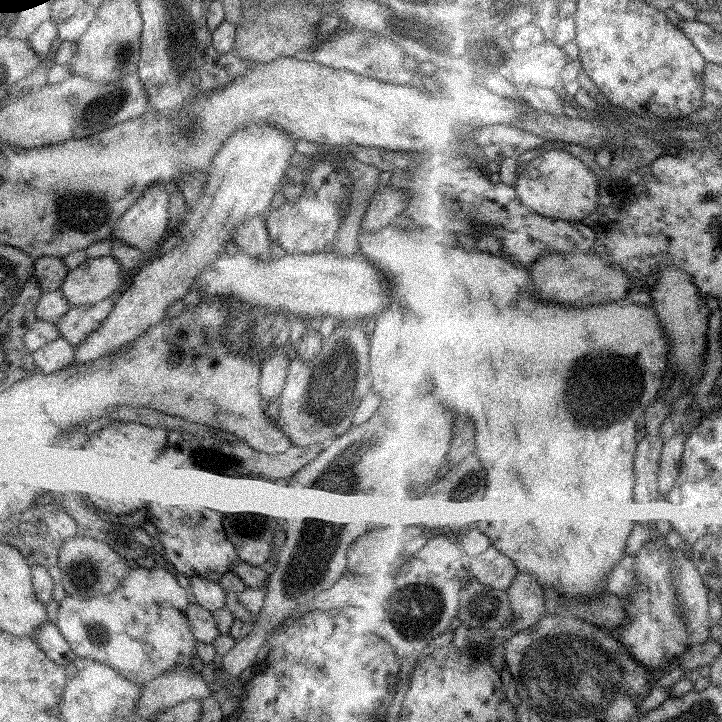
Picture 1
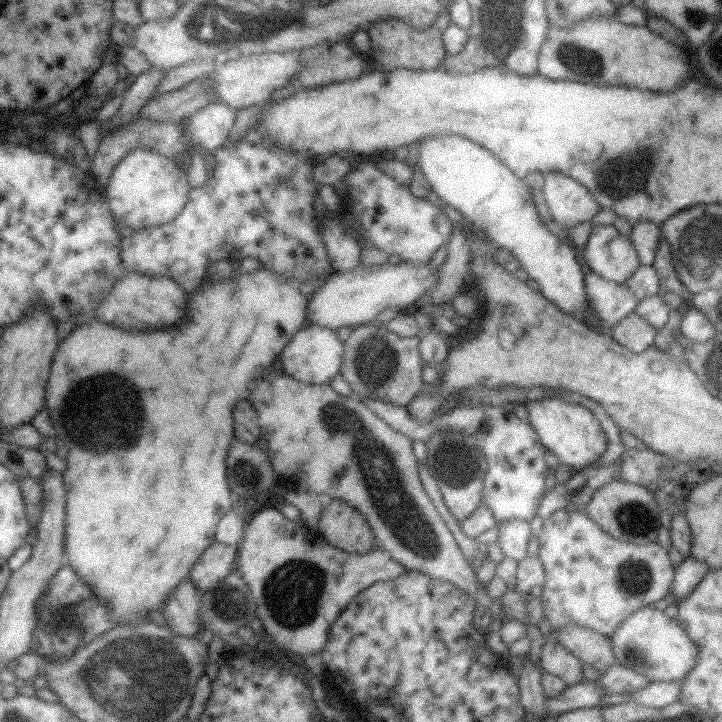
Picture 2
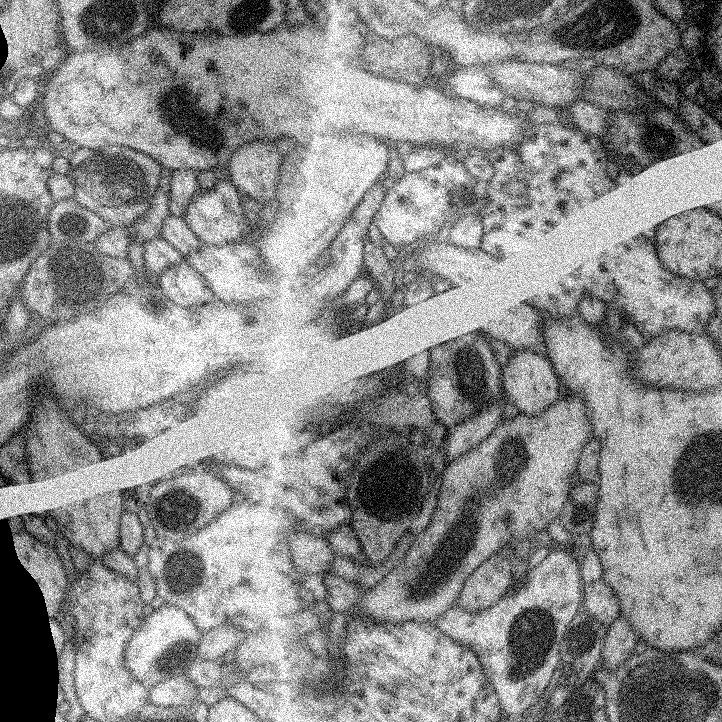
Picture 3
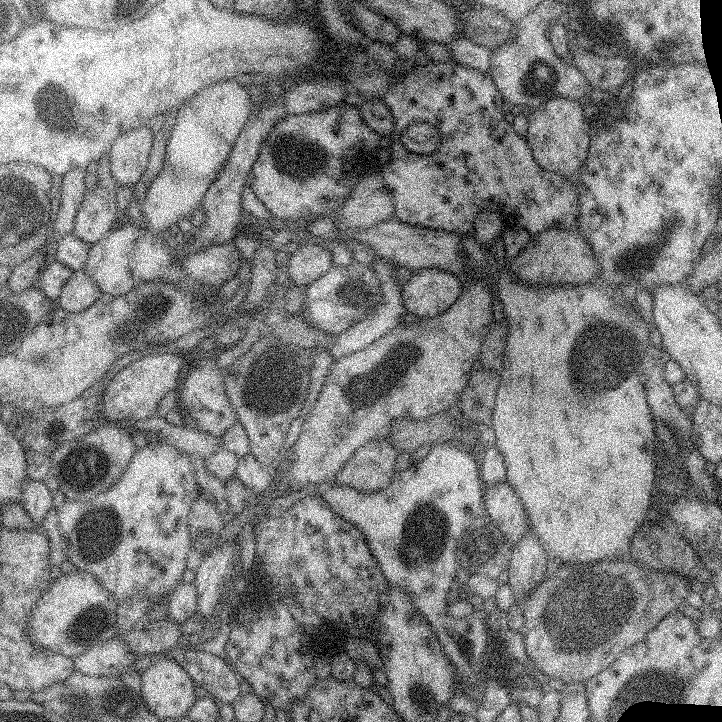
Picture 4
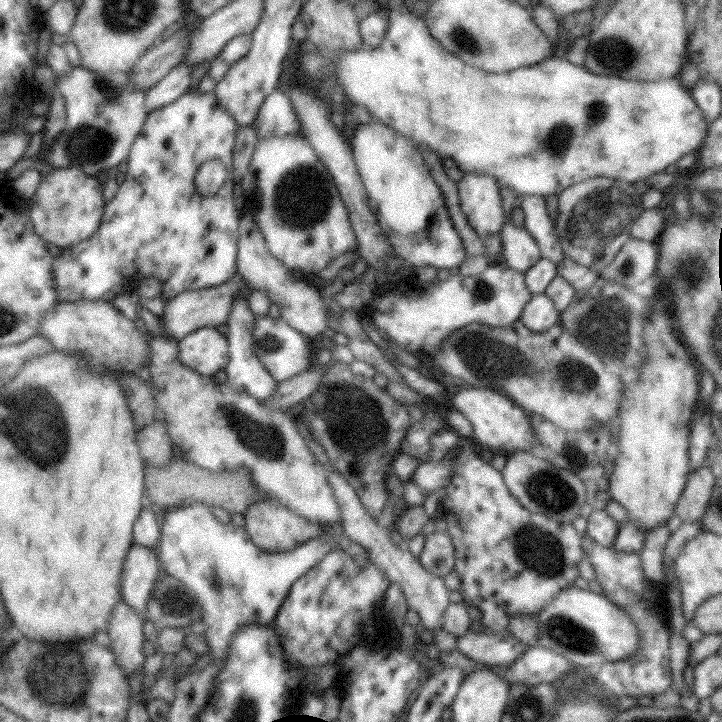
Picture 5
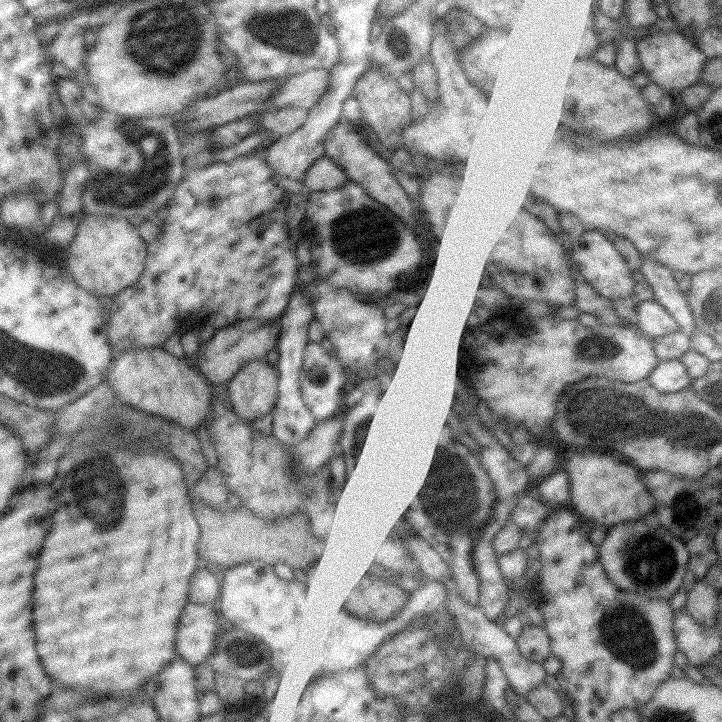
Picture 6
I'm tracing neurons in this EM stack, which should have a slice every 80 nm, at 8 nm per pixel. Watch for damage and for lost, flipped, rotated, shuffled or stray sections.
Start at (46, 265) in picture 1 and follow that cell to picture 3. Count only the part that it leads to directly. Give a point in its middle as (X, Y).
(183, 182)

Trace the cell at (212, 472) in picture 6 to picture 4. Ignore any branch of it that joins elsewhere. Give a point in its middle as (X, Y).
(477, 396)

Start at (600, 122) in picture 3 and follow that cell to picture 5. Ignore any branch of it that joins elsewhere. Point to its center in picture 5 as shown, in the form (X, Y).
(178, 81)

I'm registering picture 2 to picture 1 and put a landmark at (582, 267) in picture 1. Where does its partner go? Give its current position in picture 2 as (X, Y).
(127, 281)

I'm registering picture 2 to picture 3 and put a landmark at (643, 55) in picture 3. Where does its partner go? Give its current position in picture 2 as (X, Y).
(176, 57)

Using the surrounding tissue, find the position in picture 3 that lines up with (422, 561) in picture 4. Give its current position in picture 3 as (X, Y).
(525, 666)

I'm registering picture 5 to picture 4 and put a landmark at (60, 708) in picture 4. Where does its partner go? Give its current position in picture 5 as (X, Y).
(601, 712)

